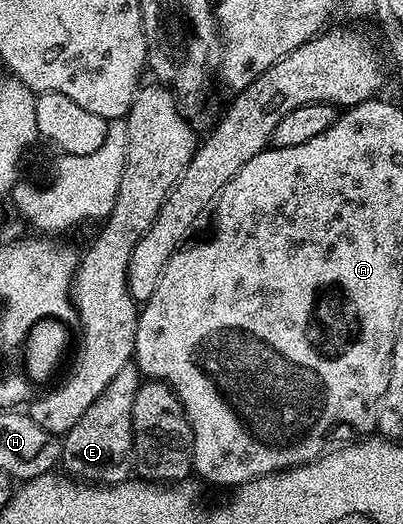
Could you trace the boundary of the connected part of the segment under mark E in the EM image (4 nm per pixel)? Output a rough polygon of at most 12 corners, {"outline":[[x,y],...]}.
{"outline":[[121,372],[61,439],[71,479],[115,486],[135,469],[133,404]]}

